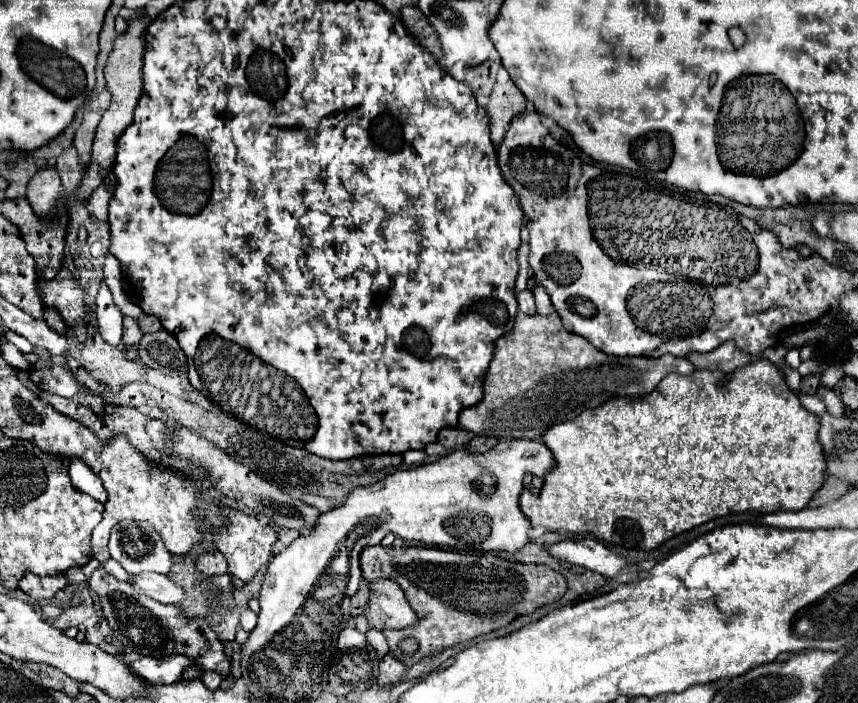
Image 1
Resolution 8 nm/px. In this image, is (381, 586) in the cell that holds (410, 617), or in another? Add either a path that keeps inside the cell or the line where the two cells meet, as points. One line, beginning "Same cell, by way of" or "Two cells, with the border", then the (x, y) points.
Same cell, by way of (395, 598)

